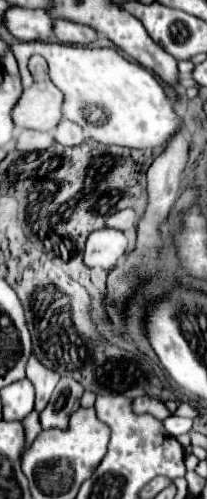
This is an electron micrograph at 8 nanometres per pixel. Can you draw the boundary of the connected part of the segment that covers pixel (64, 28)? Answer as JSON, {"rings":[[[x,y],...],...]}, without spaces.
{"rings":[[[52,18],[54,26],[54,36],[58,42],[64,44],[90,44],[92,40],[96,40],[96,32],[92,28],[88,28],[86,24],[70,24],[68,20],[56,20]]]}

